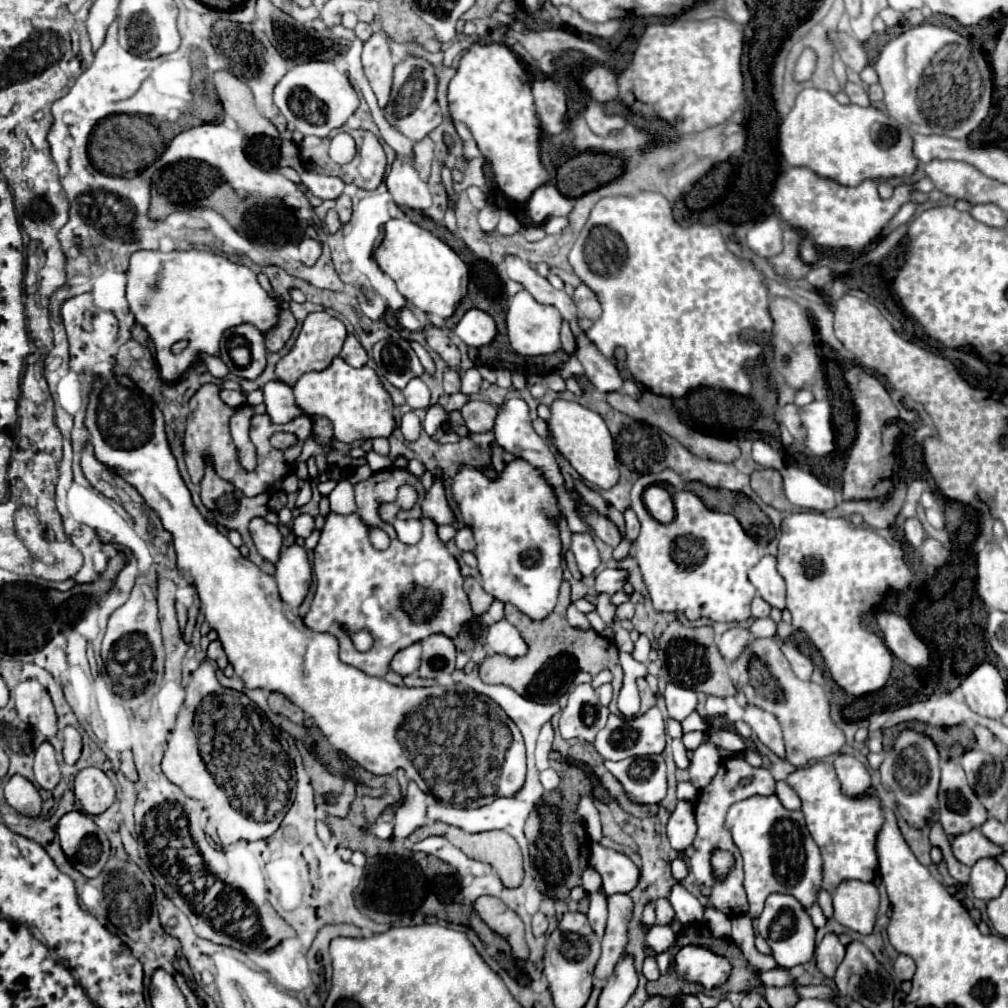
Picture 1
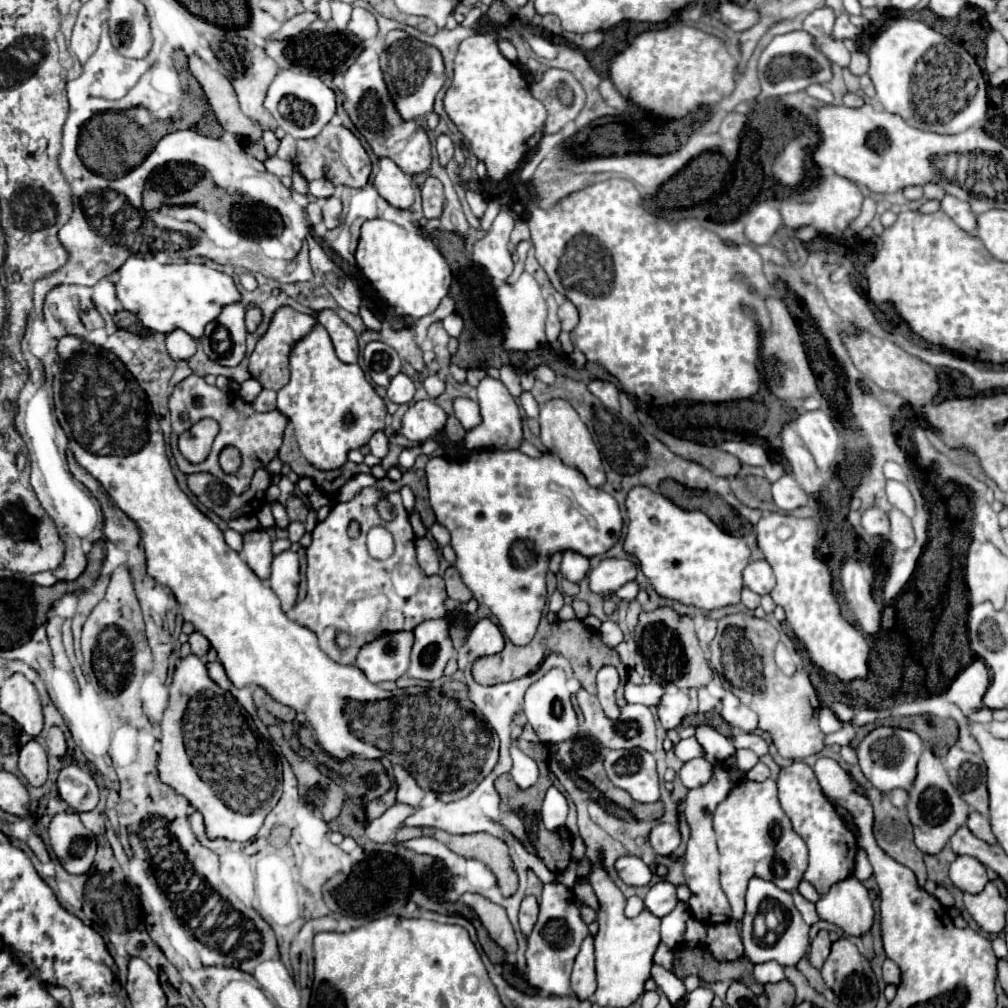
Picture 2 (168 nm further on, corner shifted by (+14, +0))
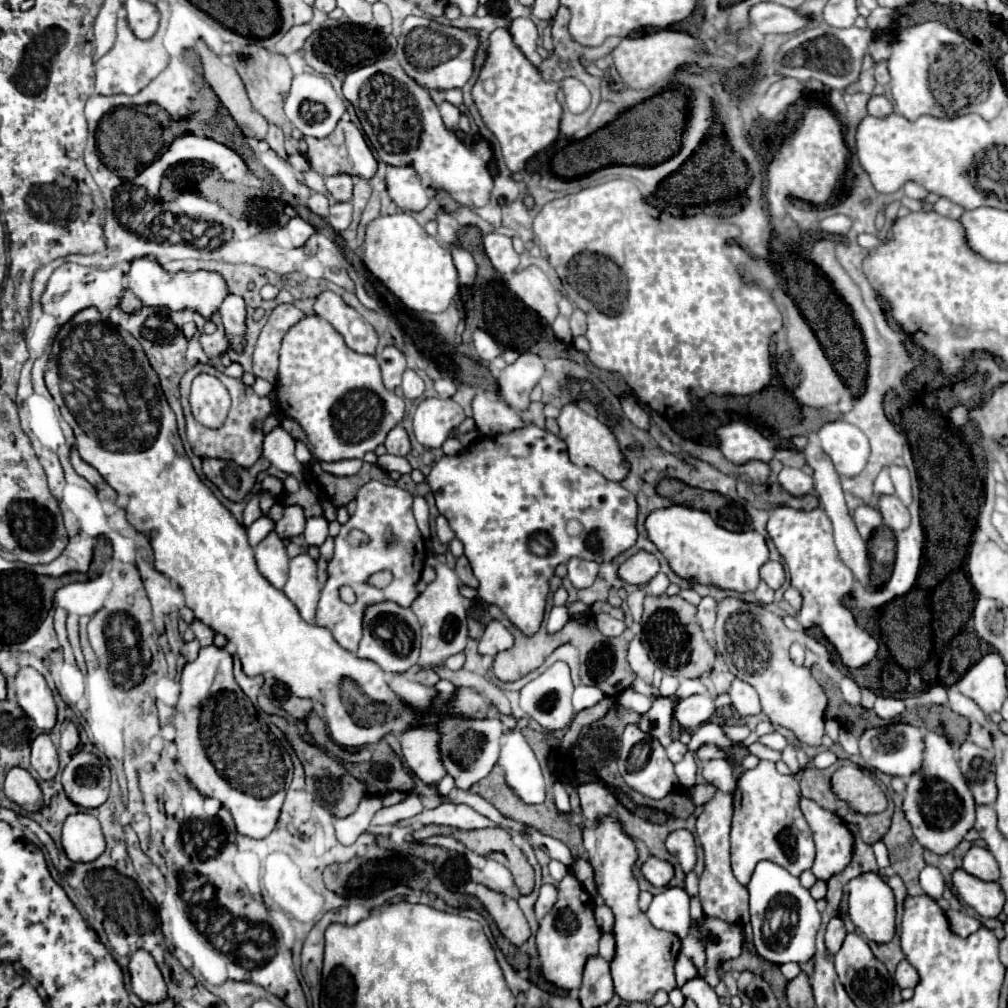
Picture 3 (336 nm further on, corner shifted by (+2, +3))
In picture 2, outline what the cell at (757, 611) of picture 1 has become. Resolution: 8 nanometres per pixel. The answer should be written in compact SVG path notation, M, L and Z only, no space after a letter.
M744 588L742 590L742 604L748 608L748 610L754 610L760 606L760 596L756 592L752 592L750 588Z

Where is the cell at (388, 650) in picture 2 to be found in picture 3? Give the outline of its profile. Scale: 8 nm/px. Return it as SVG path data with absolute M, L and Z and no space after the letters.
M380 603L366 609L364 635L358 647L358 657L370 659L386 673L404 673L418 663L420 655L420 623L412 609L404 609L396 603Z

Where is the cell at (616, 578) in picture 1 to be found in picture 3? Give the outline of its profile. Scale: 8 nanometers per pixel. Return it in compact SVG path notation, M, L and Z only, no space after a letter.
M638 551L618 567L618 577L630 585L646 585L660 571L660 563L652 553Z

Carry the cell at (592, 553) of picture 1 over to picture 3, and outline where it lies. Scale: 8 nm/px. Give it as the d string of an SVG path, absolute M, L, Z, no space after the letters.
M570 559L568 561L568 579L572 581L574 587L584 589L594 583L598 575L598 563L596 561L586 561L586 559Z

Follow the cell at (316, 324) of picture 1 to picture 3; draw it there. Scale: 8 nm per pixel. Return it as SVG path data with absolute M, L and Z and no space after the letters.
M292 303L278 305L272 311L272 315L268 317L268 321L258 337L258 343L254 347L254 375L256 377L262 377L262 379L270 381L272 385L276 385L282 337L286 335L286 331L290 327L294 327L304 317L306 315Z

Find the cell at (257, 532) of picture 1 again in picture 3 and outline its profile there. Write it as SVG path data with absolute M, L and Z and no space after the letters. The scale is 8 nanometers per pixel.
M276 531L268 533L268 537L264 541L260 541L260 545L256 547L256 561L258 561L260 573L276 589L282 589L286 575L288 575L288 555L286 555L286 547Z

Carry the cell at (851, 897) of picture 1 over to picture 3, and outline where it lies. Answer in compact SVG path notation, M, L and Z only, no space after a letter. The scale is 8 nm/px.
M860 873L852 881L848 881L848 915L852 923L858 929L862 929L870 941L888 943L894 937L894 931L896 931L894 895L892 895L892 889L882 881L878 873Z

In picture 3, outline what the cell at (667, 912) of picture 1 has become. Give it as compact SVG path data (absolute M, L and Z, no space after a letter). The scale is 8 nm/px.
M610 817L588 823L582 829L582 835L584 835L584 847L588 851L586 859L594 867L598 893L616 917L614 931L612 931L616 939L616 951L614 951L614 959L610 961L614 993L626 1003L630 1001L648 1003L658 989L664 989L666 993L670 993L676 987L674 963L680 951L680 939L674 933L656 929L648 921L646 913L638 909L640 888L638 881L632 877L632 865L638 853L632 839L626 837L622 827Z

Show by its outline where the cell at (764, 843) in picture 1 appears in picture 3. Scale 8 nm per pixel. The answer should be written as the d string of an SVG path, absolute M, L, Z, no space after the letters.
M760 761L758 767L746 771L738 779L738 787L734 791L730 853L732 853L732 871L740 885L748 887L754 867L762 859L782 865L794 877L812 867L816 857L812 831L804 815L800 813L798 801L800 801L800 787L796 777L778 773L772 761Z

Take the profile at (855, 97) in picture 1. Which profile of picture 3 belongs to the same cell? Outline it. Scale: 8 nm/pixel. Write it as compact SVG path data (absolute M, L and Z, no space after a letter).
M872 95L866 107L868 107L868 113L874 117L886 117L888 113L892 113L892 103L882 95Z

